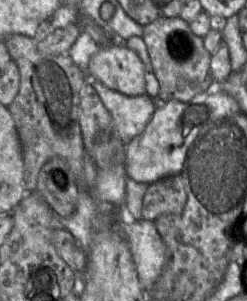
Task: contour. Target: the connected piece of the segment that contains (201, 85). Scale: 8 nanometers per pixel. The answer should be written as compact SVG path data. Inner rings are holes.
M181 17L162 18L144 26L142 39L159 83L158 98L163 102L188 102L216 87L210 69L212 55L206 50L203 38L195 35Z

